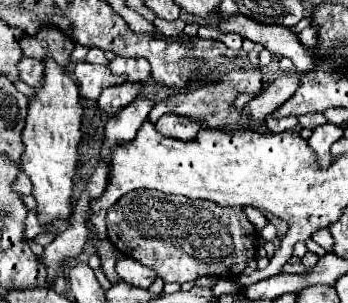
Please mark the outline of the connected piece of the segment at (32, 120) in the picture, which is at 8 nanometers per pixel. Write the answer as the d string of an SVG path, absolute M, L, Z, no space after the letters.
M43 60L45 74L41 86L29 98L29 112L23 128L25 152L21 156L21 170L33 182L33 198L37 200L37 218L41 224L49 224L55 218L69 218L71 214L71 188L77 164L77 144L81 140L81 114L79 88L73 76L57 68L53 60Z

